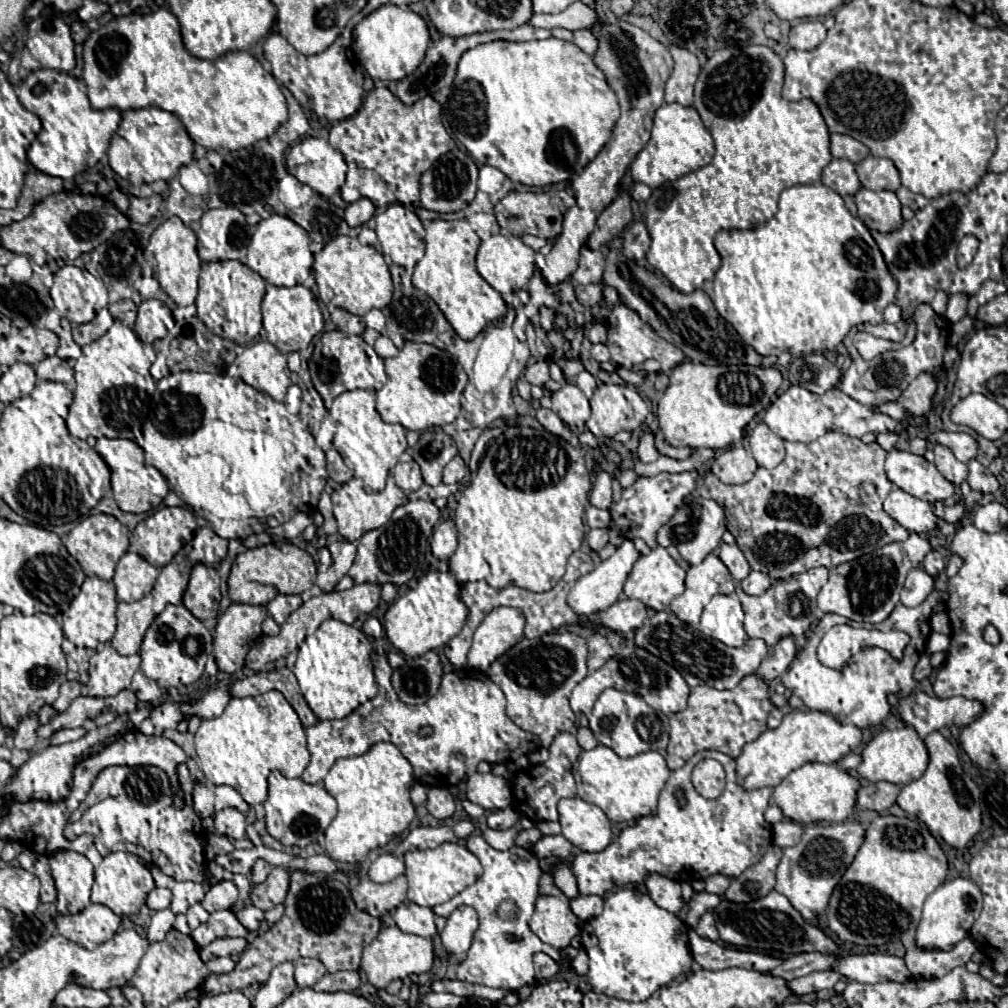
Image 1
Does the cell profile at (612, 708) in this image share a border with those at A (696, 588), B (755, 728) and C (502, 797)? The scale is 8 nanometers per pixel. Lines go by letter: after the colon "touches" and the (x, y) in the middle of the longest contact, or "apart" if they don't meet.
A: apart
B: touches (668, 734)
C: apart

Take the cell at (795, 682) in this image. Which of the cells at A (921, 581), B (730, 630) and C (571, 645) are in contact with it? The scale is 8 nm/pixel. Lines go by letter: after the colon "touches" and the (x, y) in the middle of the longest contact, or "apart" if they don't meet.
A: touches (919, 603)
B: apart
C: apart

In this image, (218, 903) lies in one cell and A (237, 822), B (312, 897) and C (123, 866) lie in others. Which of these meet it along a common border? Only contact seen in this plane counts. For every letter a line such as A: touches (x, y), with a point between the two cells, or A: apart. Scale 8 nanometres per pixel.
A: apart
B: apart
C: apart

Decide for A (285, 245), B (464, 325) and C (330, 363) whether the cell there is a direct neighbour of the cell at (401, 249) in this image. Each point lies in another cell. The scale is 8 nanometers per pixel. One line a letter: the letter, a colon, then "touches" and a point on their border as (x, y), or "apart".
A: apart
B: touches (422, 256)
C: apart

